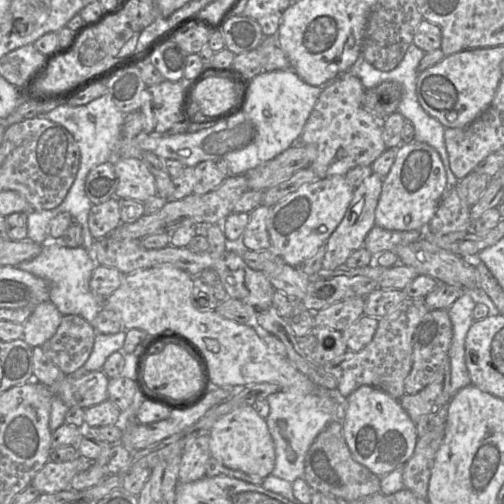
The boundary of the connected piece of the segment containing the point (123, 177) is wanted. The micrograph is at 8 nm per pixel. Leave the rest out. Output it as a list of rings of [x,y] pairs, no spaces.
[[[140,158],[114,159],[114,163],[118,178],[117,199],[133,199],[144,203],[157,195],[155,178]]]

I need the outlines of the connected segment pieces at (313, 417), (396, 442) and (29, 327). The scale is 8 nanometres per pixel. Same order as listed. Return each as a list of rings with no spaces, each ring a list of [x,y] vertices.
[[[278,391],[267,397],[270,413],[266,423],[275,446],[275,466],[272,476],[293,483],[304,476],[305,458],[316,437],[334,419],[340,399],[334,395],[290,393]]]
[[[363,385],[346,398],[343,435],[353,458],[382,478],[402,467],[413,455],[418,434],[416,424],[399,400],[379,388]]]
[[[51,301],[38,304],[23,324],[24,341],[33,348],[41,347],[55,334],[63,316]]]

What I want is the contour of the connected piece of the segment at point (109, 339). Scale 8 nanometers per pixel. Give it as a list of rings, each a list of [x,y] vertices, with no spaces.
[[[121,330],[115,334],[97,333],[93,350],[85,364],[71,374],[73,378],[96,370],[102,370],[106,359],[114,352],[121,351],[126,339],[127,330]]]

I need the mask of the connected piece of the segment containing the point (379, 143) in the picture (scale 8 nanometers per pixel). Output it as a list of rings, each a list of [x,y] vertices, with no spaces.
[[[346,72],[322,87],[317,102],[307,119],[299,141],[303,144],[314,144],[317,148],[317,156],[309,166],[319,178],[334,175],[345,176],[347,172],[356,166],[371,165],[387,148],[383,141],[383,130],[386,118],[374,116],[362,106],[362,98],[365,88],[361,80]]]

